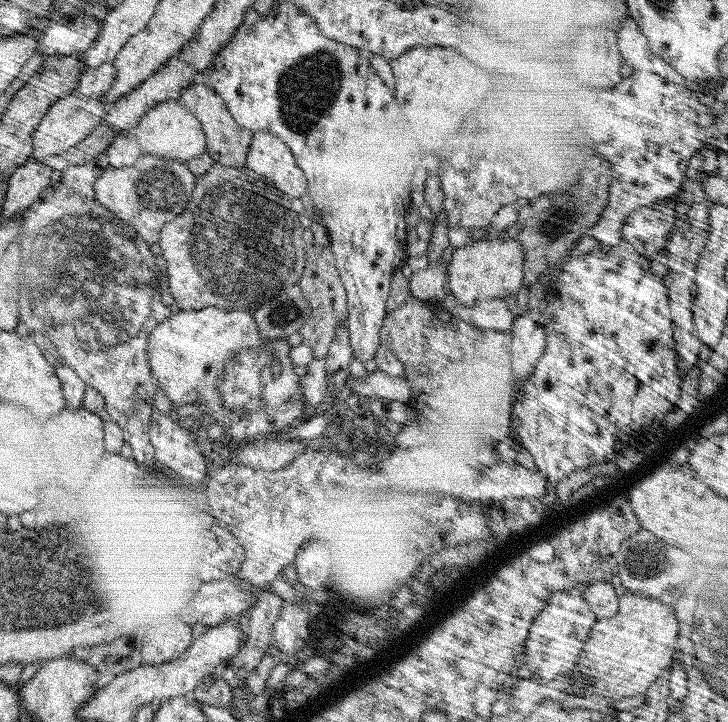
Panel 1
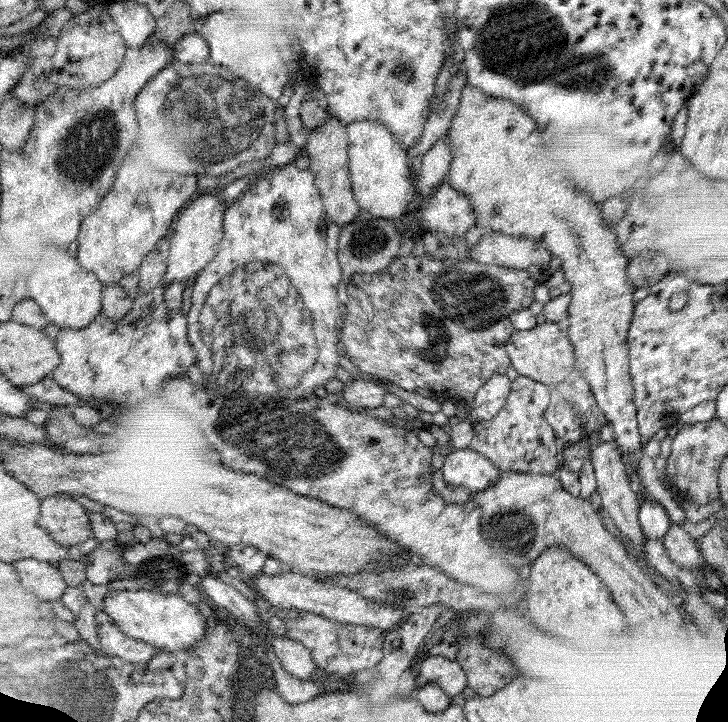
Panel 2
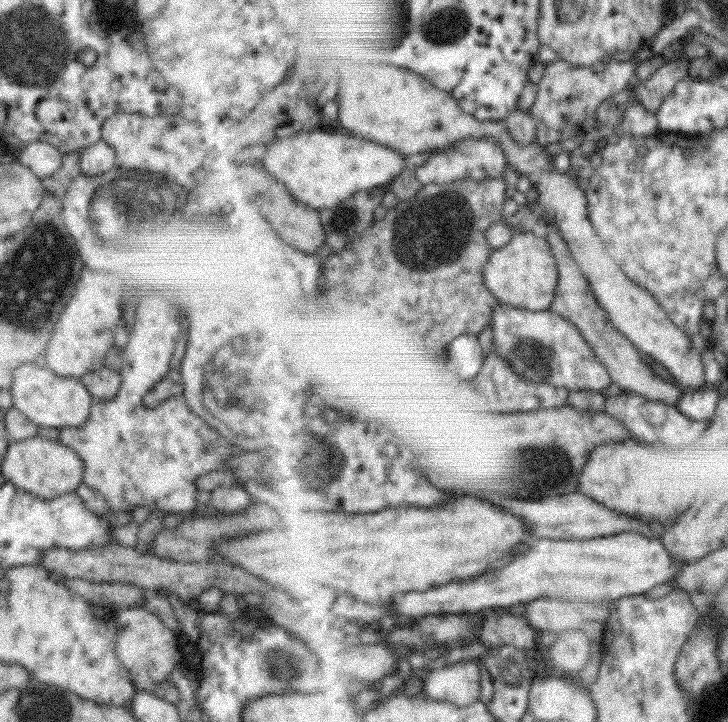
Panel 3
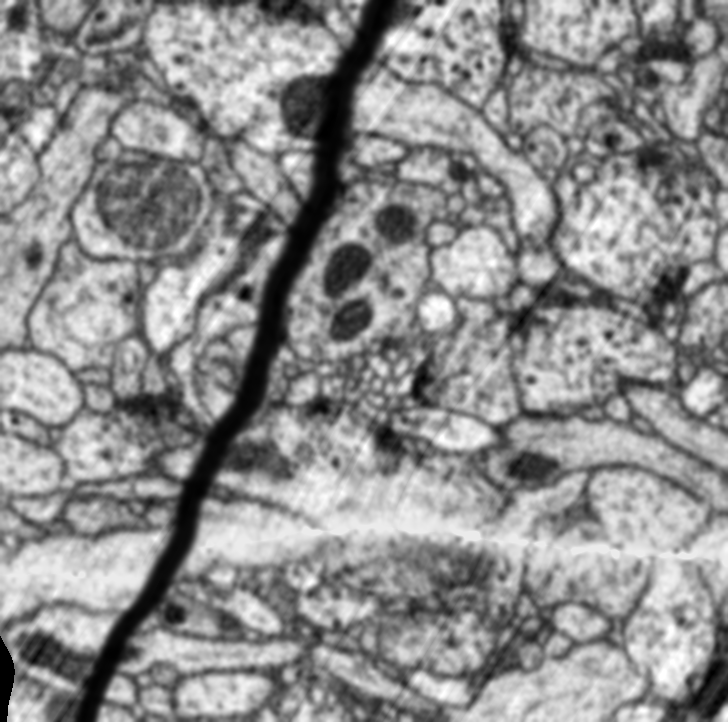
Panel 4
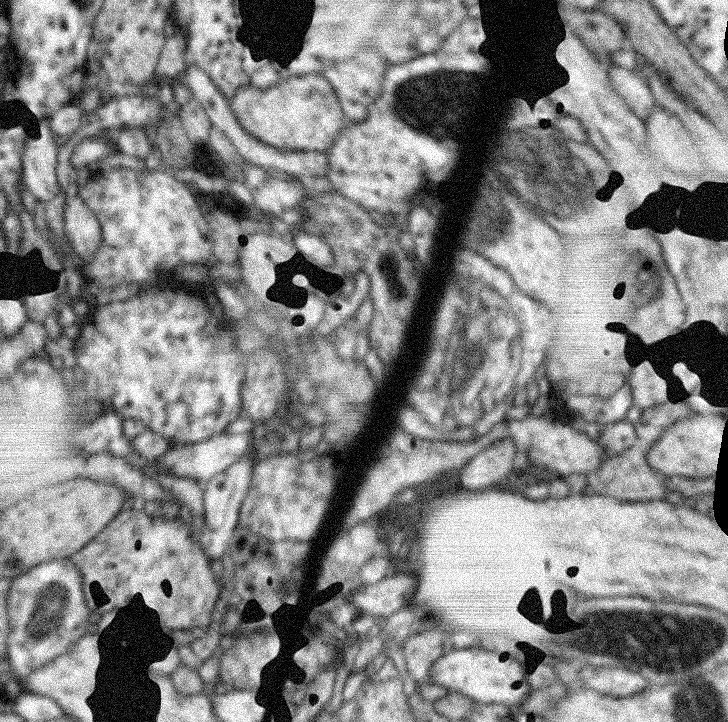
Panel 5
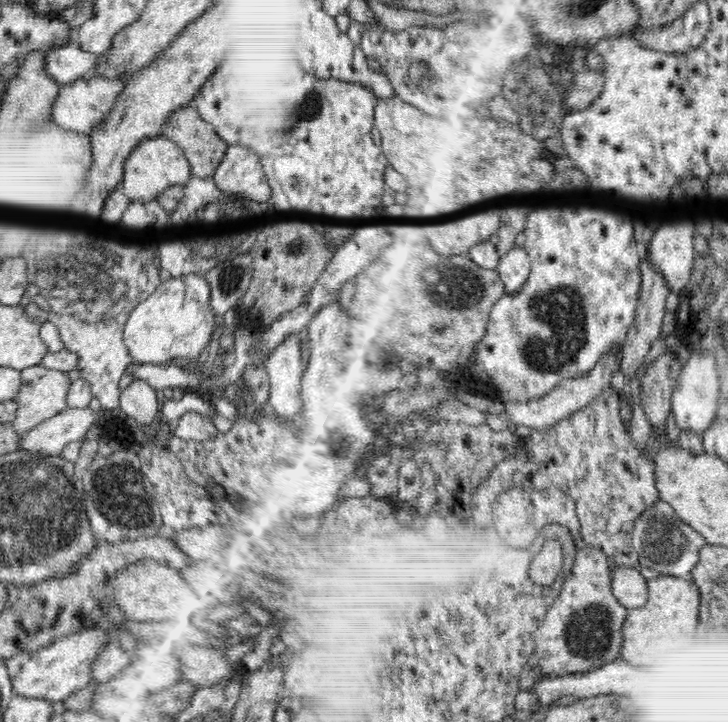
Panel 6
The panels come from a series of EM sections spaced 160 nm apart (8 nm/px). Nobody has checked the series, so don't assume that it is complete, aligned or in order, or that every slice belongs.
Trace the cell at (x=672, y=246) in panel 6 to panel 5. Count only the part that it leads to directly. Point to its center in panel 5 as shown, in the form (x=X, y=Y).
(x=40, y=160)

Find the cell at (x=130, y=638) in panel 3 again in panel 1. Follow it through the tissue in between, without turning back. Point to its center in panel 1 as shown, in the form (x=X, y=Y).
(x=166, y=641)

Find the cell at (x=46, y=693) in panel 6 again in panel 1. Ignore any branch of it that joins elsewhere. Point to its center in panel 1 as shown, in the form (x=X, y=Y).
(x=116, y=705)

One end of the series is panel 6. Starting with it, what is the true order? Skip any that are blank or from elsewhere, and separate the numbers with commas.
6, 1, 5, 4, 2, 3

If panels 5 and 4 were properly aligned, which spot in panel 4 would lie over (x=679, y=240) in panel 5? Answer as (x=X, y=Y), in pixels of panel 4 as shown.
(x=29, y=241)

